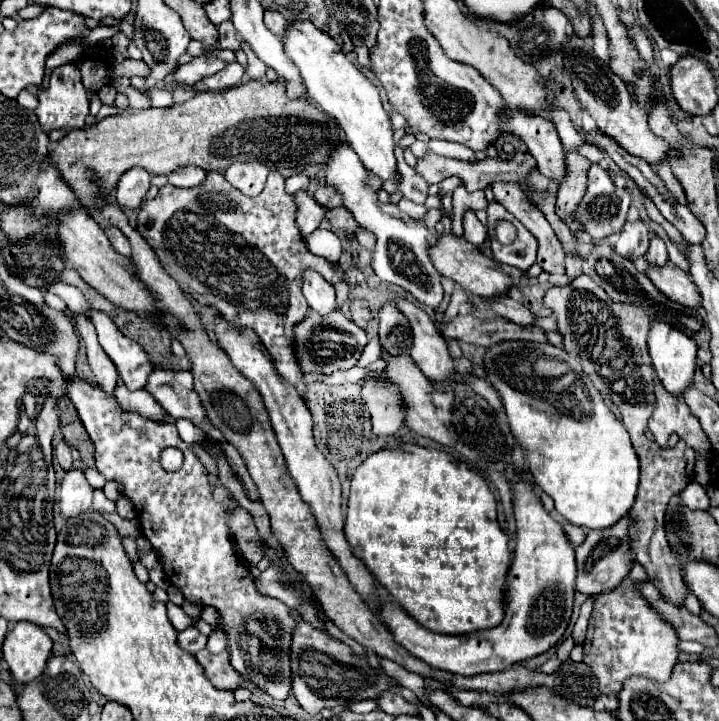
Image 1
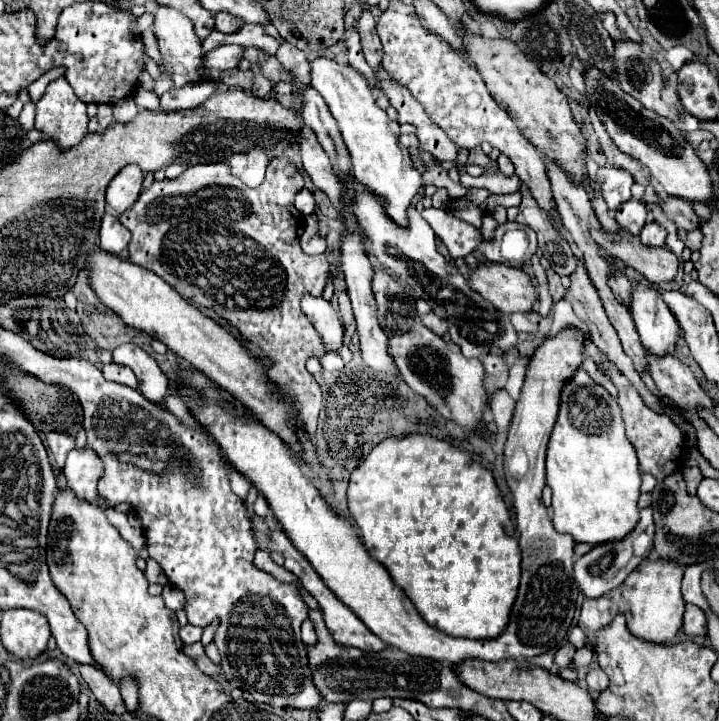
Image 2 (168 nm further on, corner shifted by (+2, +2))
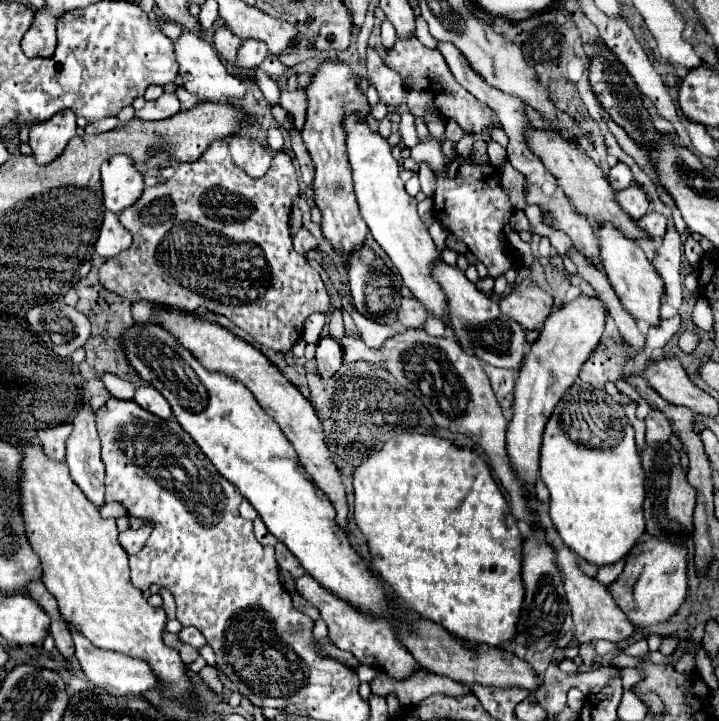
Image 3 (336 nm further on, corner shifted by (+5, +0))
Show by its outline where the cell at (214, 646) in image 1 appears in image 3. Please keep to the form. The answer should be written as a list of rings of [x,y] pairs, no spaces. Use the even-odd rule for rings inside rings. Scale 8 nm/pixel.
[[[206,666],[206,668],[202,668],[202,670],[198,672],[198,676],[206,682],[206,686],[208,686],[218,698],[222,698],[224,688],[222,688],[222,682],[220,682],[220,678],[218,678],[218,670],[216,670],[216,668]]]

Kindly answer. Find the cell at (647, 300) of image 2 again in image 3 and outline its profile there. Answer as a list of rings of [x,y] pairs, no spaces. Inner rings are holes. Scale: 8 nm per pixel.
[[[612,224],[596,226],[596,238],[598,238],[600,260],[602,260],[602,266],[606,270],[606,276],[610,280],[614,292],[622,300],[624,308],[634,316],[634,320],[642,320],[642,322],[648,322],[648,324],[656,326],[658,320],[660,320],[658,308],[660,308],[660,302],[662,302],[660,298],[664,294],[664,290],[662,290],[664,282],[658,276],[652,262],[646,258],[646,254],[642,252],[642,248],[636,242],[626,238]]]

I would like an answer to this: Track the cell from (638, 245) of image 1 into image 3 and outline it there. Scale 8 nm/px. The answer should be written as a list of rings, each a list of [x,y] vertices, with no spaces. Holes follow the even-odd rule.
[[[632,184],[620,192],[616,192],[616,200],[620,202],[620,206],[634,218],[642,218],[646,212],[648,212],[648,198],[646,198],[646,192],[638,186],[638,184]]]

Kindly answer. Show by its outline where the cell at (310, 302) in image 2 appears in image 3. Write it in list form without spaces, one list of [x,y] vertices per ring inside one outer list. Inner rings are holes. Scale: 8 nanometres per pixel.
[[[332,338],[320,340],[318,348],[316,348],[316,370],[318,370],[318,374],[324,380],[328,380],[328,378],[334,378],[340,368],[342,368],[342,348],[340,348],[340,344]]]

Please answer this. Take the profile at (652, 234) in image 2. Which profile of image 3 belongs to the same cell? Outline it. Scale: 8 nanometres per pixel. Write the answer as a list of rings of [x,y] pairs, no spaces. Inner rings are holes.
[[[648,212],[638,220],[638,226],[652,238],[662,238],[666,232],[666,218],[658,212]]]

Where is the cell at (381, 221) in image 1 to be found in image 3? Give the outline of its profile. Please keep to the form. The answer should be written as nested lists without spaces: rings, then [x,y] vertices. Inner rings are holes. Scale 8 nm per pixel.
[[[438,262],[434,266],[434,278],[438,284],[442,284],[442,290],[448,296],[448,308],[452,308],[448,320],[448,326],[456,330],[456,336],[470,354],[480,358],[486,364],[498,366],[498,368],[520,368],[522,360],[526,356],[526,332],[524,328],[506,318],[500,312],[500,306],[496,300],[488,298],[484,292],[480,292],[456,266],[448,266],[444,262]]]

